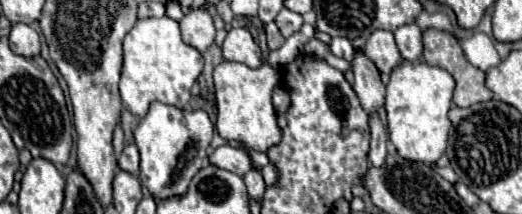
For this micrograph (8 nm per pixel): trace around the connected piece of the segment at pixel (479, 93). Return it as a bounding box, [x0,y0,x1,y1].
[423,28,493,108]

